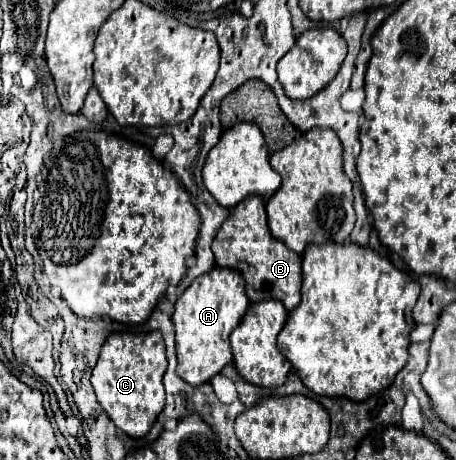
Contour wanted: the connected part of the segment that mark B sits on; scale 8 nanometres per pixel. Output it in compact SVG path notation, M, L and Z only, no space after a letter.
M247 196L243 202L239 202L239 204L231 210L231 218L227 218L227 222L223 222L219 234L215 236L213 254L215 254L217 266L233 268L233 270L239 270L239 272L243 274L247 298L249 298L251 302L279 300L279 302L283 302L283 306L285 306L289 312L299 306L299 302L301 302L301 256L295 254L291 248L287 248L283 242L279 242L277 238L271 236L269 226L267 226L265 200L263 200L261 196Z

